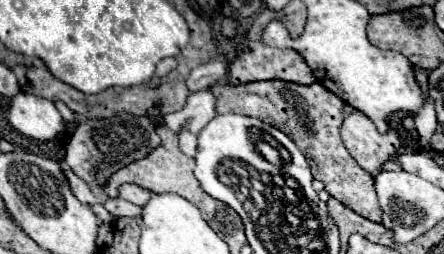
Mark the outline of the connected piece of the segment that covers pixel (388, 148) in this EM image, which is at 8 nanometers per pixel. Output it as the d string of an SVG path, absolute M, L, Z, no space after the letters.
M354 111L344 119L342 141L354 161L366 169L370 175L376 175L390 159L396 149L400 149L400 137L394 129L388 133L378 133L374 123L360 111Z

